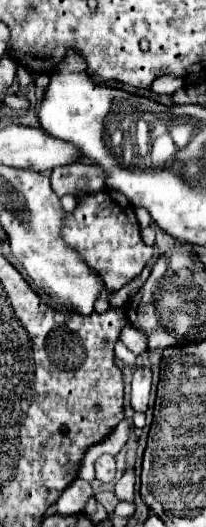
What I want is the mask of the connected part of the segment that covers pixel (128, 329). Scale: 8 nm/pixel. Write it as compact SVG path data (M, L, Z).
M127 323L121 331L121 337L119 337L129 351L133 351L135 355L141 355L147 351L147 335L143 335L143 331L131 327L131 323Z

